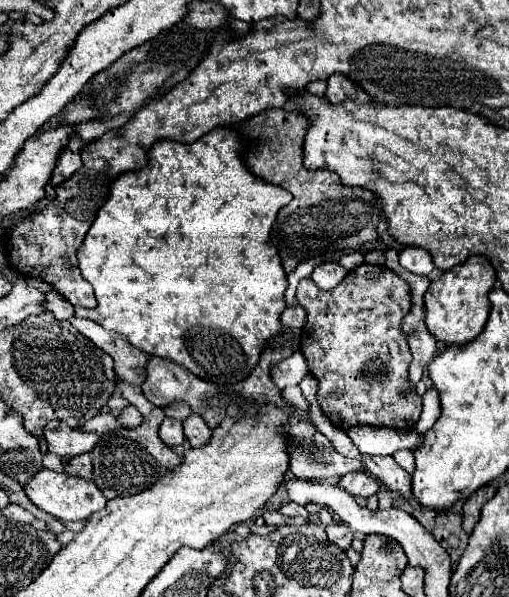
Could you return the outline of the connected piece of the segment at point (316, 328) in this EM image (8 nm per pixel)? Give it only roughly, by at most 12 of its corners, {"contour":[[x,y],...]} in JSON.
{"contour":[[407,282],[297,286],[301,352],[341,430],[413,430]]}

